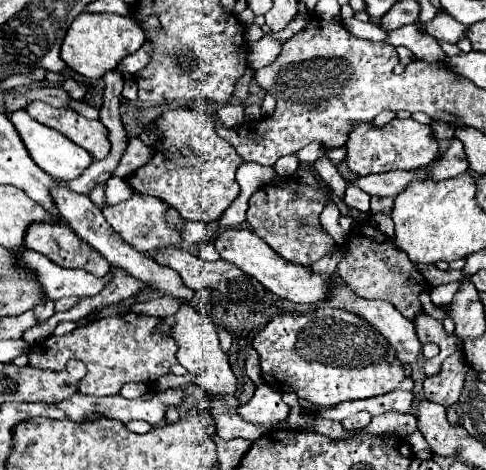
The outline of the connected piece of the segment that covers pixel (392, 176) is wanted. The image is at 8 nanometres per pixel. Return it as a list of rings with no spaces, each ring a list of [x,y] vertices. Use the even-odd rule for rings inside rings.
[[[389,171],[381,175],[357,177],[349,183],[357,183],[365,193],[377,197],[397,197],[411,181],[423,179],[423,171]]]

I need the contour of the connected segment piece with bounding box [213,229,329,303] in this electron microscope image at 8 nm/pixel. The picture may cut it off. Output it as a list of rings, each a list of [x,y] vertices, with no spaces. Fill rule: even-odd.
[[[225,229],[215,237],[213,243],[215,243],[215,249],[221,255],[221,259],[237,265],[237,269],[255,277],[257,281],[261,281],[261,285],[265,289],[269,289],[271,293],[275,293],[283,299],[289,299],[295,303],[317,303],[317,301],[325,299],[325,295],[327,295],[329,275],[315,275],[315,273],[309,273],[307,267],[303,267],[303,265],[293,265],[293,263],[285,261],[267,243],[257,239],[257,235],[249,229]]]

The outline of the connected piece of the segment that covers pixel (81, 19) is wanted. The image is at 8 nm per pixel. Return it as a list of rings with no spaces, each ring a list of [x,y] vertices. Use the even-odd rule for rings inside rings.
[[[81,13],[67,29],[61,57],[63,61],[85,79],[101,79],[107,71],[115,69],[127,55],[135,53],[145,41],[145,31],[131,17],[115,13]]]

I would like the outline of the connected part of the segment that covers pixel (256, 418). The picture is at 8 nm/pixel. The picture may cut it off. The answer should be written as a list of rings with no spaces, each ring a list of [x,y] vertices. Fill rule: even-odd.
[[[261,383],[251,401],[237,407],[237,415],[249,423],[259,423],[259,427],[273,429],[289,415],[289,407],[283,403],[281,393],[271,389],[267,383]]]

